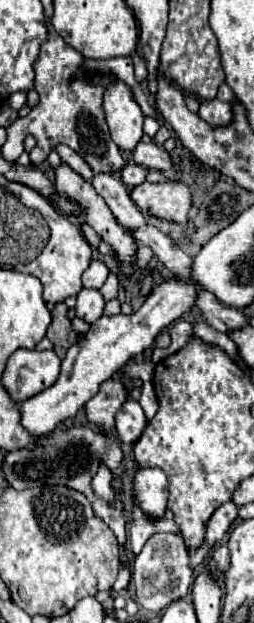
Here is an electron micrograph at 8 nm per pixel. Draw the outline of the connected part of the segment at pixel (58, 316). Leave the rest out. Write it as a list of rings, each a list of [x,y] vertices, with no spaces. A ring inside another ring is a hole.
[[[61,302],[55,306],[55,310],[51,312],[51,324],[47,328],[47,338],[53,342],[55,346],[55,352],[59,358],[65,358],[65,352],[69,346],[73,346],[79,336],[73,332],[71,328],[71,322],[67,318],[67,306]]]

